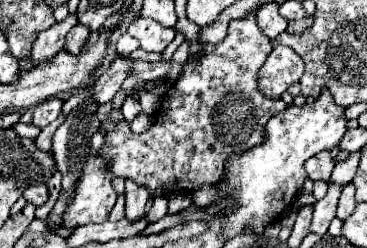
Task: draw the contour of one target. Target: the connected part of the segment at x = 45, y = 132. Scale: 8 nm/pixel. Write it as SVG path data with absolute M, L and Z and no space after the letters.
M60 115L52 125L48 125L48 127L44 127L42 131L40 131L40 135L36 137L36 147L38 149L42 149L42 151L48 151L48 153L52 153L52 137L54 137L54 133L56 133L56 129L62 125L62 121L64 121L64 117Z

